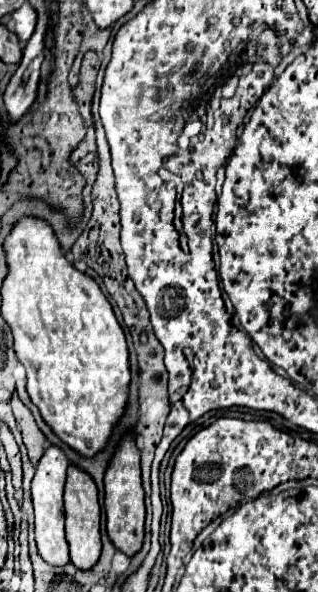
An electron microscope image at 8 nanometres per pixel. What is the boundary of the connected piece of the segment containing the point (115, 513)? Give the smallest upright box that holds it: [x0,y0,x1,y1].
[105,434,145,556]

